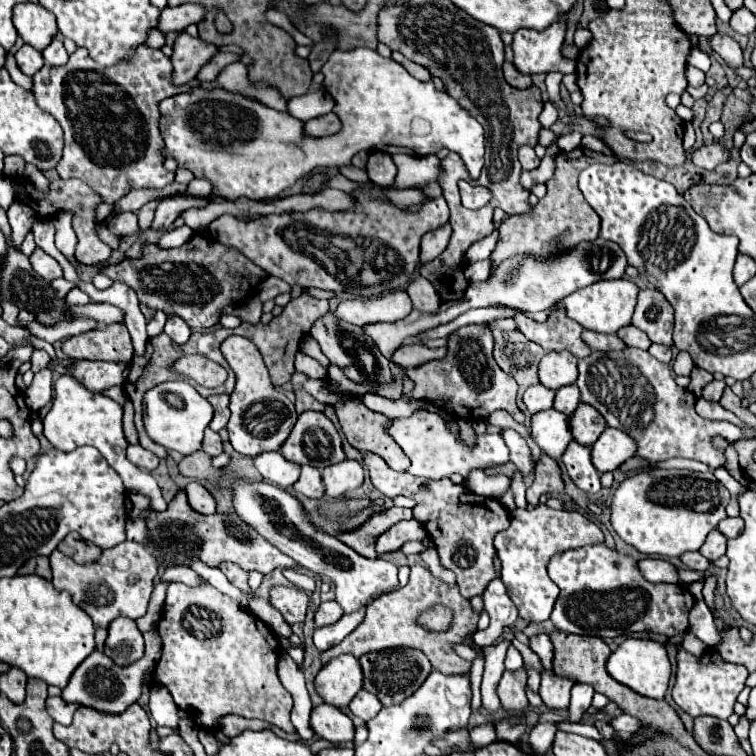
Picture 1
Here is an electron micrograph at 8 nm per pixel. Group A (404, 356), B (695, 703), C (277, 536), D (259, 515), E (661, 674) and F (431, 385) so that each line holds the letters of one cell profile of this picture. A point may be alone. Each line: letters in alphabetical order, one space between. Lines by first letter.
A
B
C D
E
F

